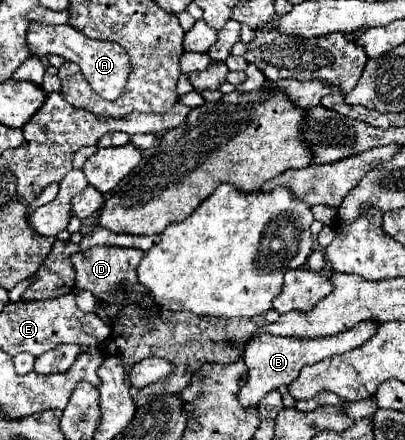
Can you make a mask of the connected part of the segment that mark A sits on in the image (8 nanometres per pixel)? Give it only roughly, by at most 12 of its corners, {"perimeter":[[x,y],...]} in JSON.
{"perimeter":[[29,24],[29,52],[77,62],[105,100],[127,84],[129,56],[69,24]]}

